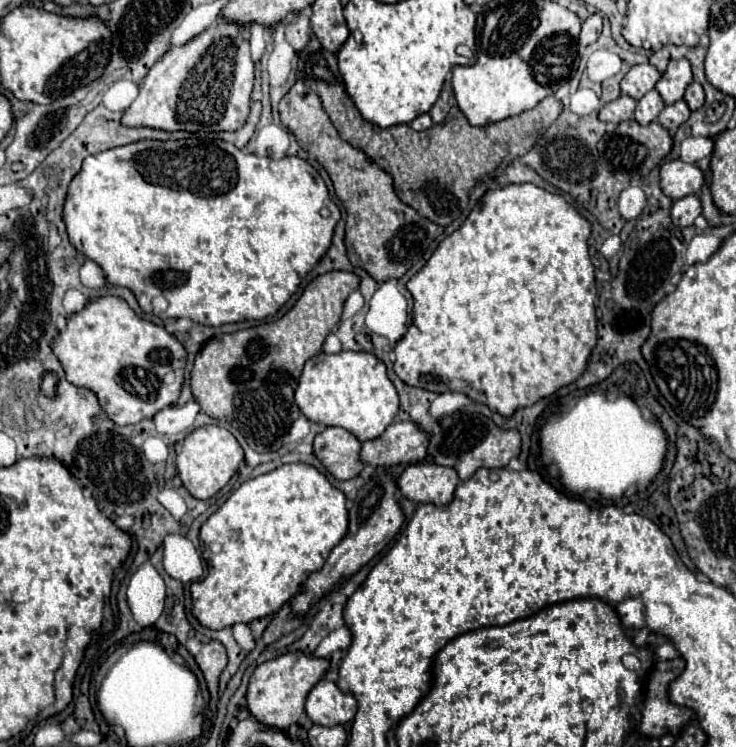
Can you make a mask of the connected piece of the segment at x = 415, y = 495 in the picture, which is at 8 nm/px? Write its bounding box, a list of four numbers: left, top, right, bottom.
[398,463,460,505]

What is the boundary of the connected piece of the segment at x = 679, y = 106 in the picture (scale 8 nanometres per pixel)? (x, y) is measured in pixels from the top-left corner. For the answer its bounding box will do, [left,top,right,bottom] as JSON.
[658,101,690,135]

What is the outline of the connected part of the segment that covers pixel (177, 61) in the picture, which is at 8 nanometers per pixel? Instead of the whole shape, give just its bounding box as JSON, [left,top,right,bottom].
[122,23,254,133]

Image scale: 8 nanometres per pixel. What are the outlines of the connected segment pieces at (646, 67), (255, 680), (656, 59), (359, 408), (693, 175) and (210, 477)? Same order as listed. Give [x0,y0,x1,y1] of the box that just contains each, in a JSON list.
[[620,63,662,99],[246,651,330,731],[650,47,670,73],[294,351,398,441],[660,161,706,201],[176,425,244,499]]

